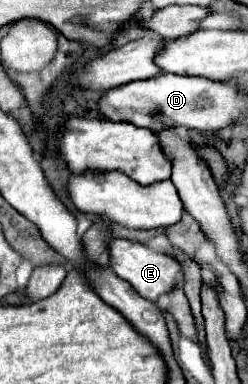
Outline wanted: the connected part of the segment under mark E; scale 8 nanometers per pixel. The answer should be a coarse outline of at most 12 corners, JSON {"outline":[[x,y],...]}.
{"outline":[[108,241],[112,271],[156,301],[176,287],[176,259],[138,241]]}

